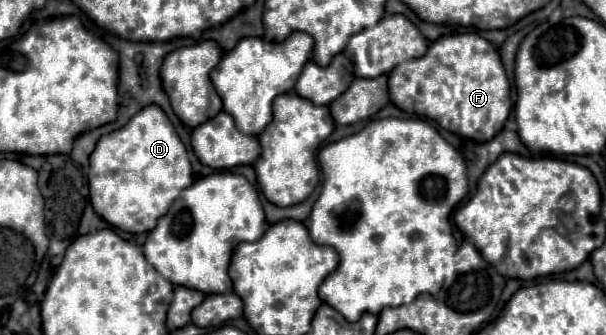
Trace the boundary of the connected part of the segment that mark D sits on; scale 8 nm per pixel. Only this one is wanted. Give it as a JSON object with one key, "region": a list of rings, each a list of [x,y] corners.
{"region":[[[154,104],[142,108],[124,128],[102,136],[90,154],[90,204],[98,216],[124,232],[154,230],[158,218],[190,184],[192,168],[186,148],[164,110]]]}

